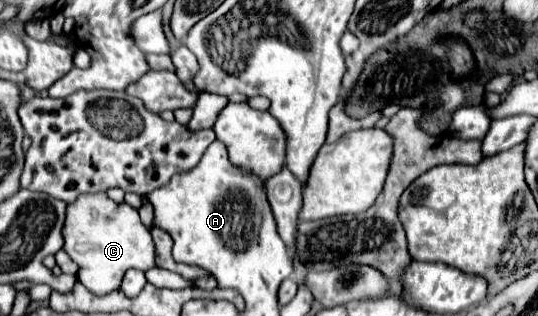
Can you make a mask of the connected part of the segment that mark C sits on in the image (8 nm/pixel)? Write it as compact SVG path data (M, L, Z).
M81 193L67 205L63 239L63 251L79 265L77 279L99 295L119 289L127 269L147 271L155 267L153 239L149 229L139 221L137 209L127 203L115 203L105 193Z

